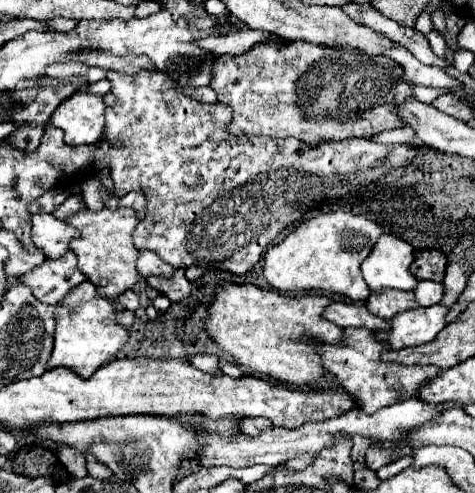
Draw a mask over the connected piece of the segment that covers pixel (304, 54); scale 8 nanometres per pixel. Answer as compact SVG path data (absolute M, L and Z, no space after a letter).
M267 41L267 43L257 43L251 51L243 53L243 55L223 55L217 57L215 65L213 65L213 81L211 81L211 89L217 93L217 101L225 103L229 107L233 107L233 119L227 127L227 131L231 135L265 135L265 137L295 137L299 141L303 141L307 147L317 147L323 141L331 141L331 139L347 139L347 137L359 137L359 135L375 135L381 133L385 129L395 129L401 127L403 121L399 117L401 105L403 101L407 101L409 97L413 97L413 87L415 83L411 83L409 79L403 79L403 69L399 67L399 63L395 63L393 59L387 59L385 55L363 55L363 51L355 51L355 49L345 49L345 47L327 47L327 45L315 45L315 43L307 43L307 41Z

